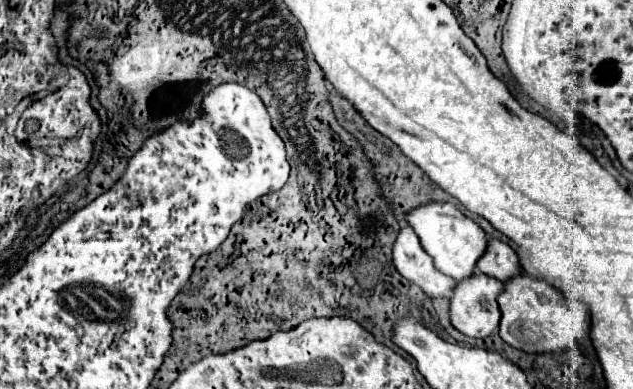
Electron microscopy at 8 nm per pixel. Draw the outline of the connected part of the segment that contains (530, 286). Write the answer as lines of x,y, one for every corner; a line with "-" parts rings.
519,275
505,283
505,291
499,295
501,307
501,339
525,353
555,353
571,349
575,341
581,341
589,333
591,320
589,309
581,301
569,301
561,291
553,289
541,279

